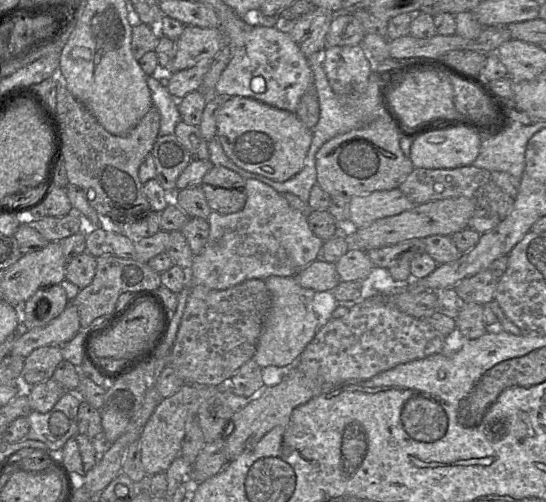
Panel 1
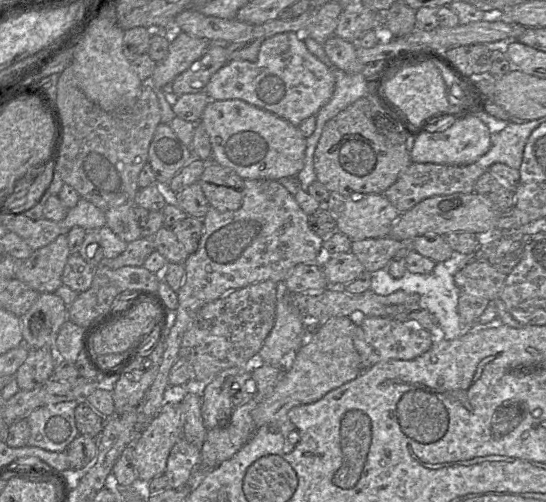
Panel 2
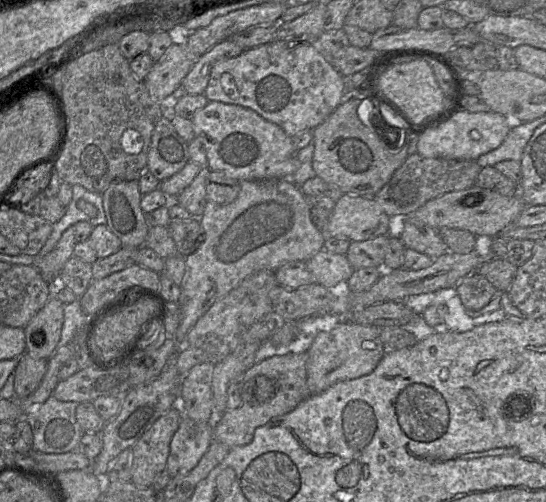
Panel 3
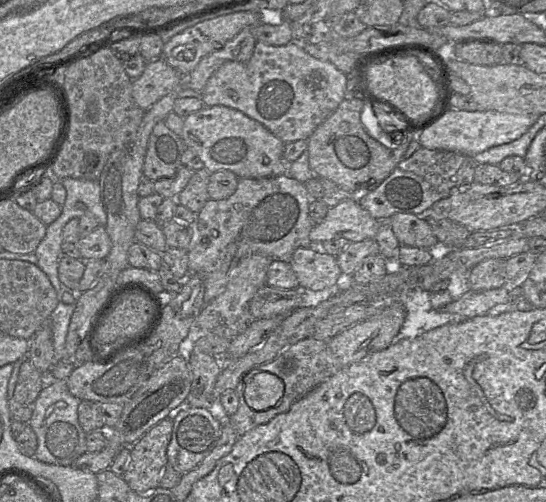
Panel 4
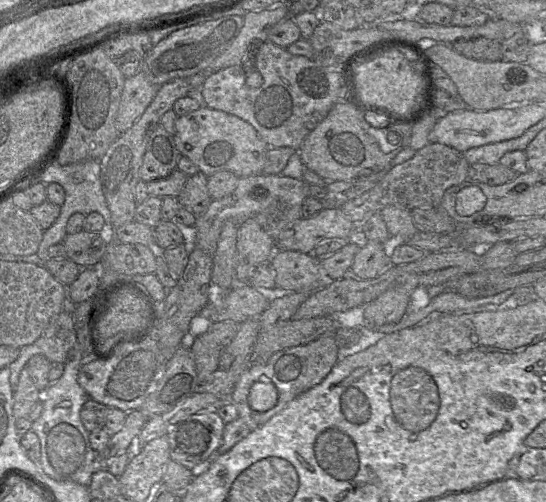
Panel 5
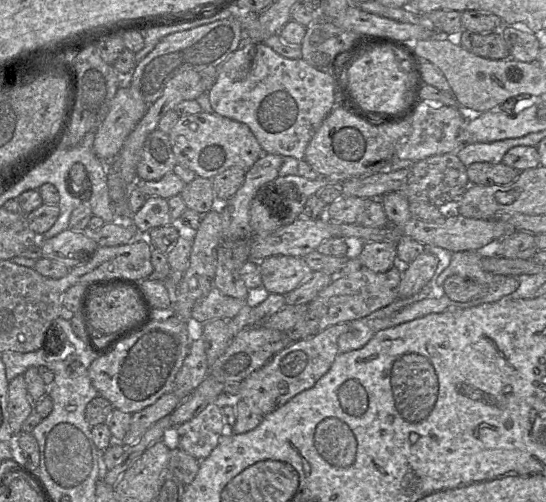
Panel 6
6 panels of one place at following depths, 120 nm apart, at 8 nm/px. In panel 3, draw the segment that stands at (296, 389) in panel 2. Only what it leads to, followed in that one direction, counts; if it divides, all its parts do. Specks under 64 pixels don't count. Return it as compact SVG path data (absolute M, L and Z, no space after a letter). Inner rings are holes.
M341 321L320 332L307 351L307 384L310 394L320 393L340 381L371 373L386 354L380 338L381 328Z

